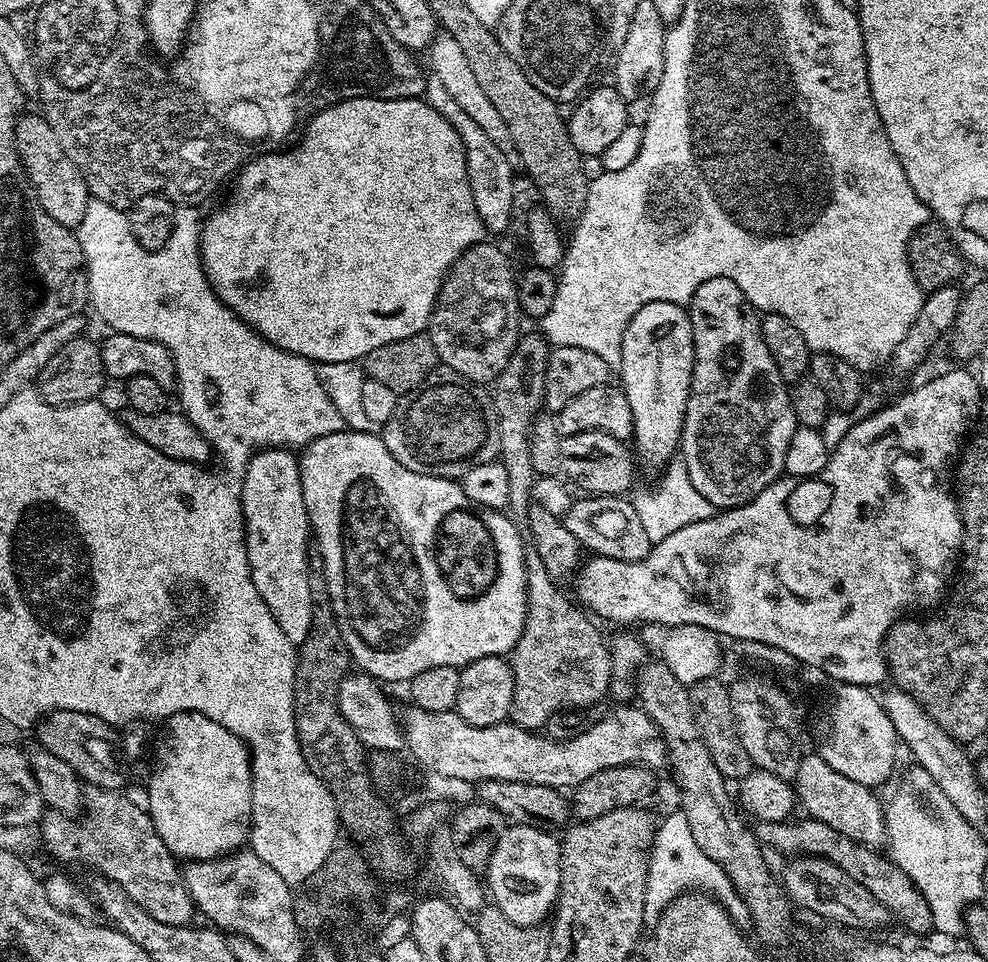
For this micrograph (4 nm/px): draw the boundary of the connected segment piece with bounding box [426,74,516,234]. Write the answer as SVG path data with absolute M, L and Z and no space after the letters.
M435 74L428 76L426 99L435 110L437 116L442 117L445 124L452 127L458 134L460 147L466 154L466 174L468 175L468 194L474 198L474 206L484 223L485 233L504 232L512 224L512 207L516 204L516 184L512 181L512 164L509 153L498 150L490 137L474 123L474 118L454 102L454 97L442 86L442 81Z

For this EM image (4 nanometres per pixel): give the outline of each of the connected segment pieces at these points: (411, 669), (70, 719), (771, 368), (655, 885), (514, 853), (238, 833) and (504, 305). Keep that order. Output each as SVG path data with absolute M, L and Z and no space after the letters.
M345 430L345 431L342 431L342 432L335 432L335 433L334 433L334 434L326 434L326 435L325 435L325 436L323 436L323 437L322 437L322 438L314 438L314 439L313 439L313 440L311 440L311 442L310 442L310 443L308 443L308 444L305 444L305 445L303 445L303 448L302 448L302 451L301 451L301 452L300 452L300 453L299 453L299 456L298 456L298 459L299 459L299 461L300 461L300 477L301 477L301 478L302 478L302 498L303 498L303 499L304 499L304 501L305 501L305 502L306 502L306 510L307 510L307 511L308 511L308 522L309 522L309 525L310 525L310 528L311 528L311 531L312 531L312 532L313 532L313 533L314 533L314 536L315 536L315 539L316 539L316 536L317 536L317 538L318 538L318 539L320 539L320 544L318 544L318 551L320 551L320 553L321 553L321 554L322 554L322 558L323 558L323 559L324 559L324 573L325 573L325 574L326 574L326 578L327 578L327 579L328 579L328 593L329 593L329 594L330 594L330 598L331 598L331 599L332 599L332 605L333 605L333 606L334 606L334 614L335 614L335 615L336 615L336 617L337 617L337 618L338 618L338 626L339 626L339 627L340 627L340 629L341 629L341 630L342 630L342 638L343 638L343 639L344 639L344 641L345 641L345 642L346 642L346 646L347 646L347 647L348 647L348 654L349 654L349 657L351 657L351 659L352 659L352 660L353 660L353 661L354 661L354 664L355 664L355 667L356 667L356 664L357 664L357 666L358 666L358 667L360 667L360 668L357 668L357 669L359 669L359 671L360 671L360 672L361 672L361 673L364 673L364 674L367 674L367 675L370 675L370 676L375 676L375 677L376 677L376 679L377 679L377 680L379 680L379 681L381 681L381 682L387 682L387 680L404 680L404 682L410 682L410 681L412 681L412 680L413 680L413 678L415 678L415 676L417 676L417 675L418 675L418 674L422 674L422 670L434 670L434 666L454 666L454 667L455 667L455 668L459 668L459 669L461 669L461 668L463 668L463 667L464 667L464 665L466 665L466 664L469 664L469 663L470 663L470 662L474 662L474 661L475 661L475 660L477 660L477 659L478 659L478 658L490 658L490 657L491 657L491 656L504 656L504 655L505 655L505 654L508 654L508 653L511 653L511 650L512 650L512 647L513 647L513 646L514 646L514 645L516 645L516 643L517 643L517 642L518 642L518 638L519 638L519 637L520 637L520 635L521 635L521 634L522 634L522 630L523 630L523 629L524 629L524 623L525 623L525 622L526 622L526 610L527 610L527 609L528 609L528 595L527 595L527 594L526 594L526 570L525 570L525 569L524 569L524 549L525 549L525 547L526 547L526 540L525 540L525 537L524 537L524 536L523 536L523 535L522 535L522 532L521 532L521 536L522 536L522 537L520 537L520 532L519 532L519 530L518 530L518 529L516 529L516 524L517 524L517 521L516 521L516 520L515 520L515 519L513 519L513 517L512 517L512 516L511 516L511 515L508 515L508 514L505 514L505 513L504 513L504 512L503 512L503 511L500 511L500 510L497 510L497 509L495 509L495 508L480 508L480 507L479 507L479 506L478 506L478 505L477 505L477 504L476 504L476 503L474 503L474 502L473 502L473 501L472 501L472 500L471 500L471 499L470 499L470 498L466 498L466 494L465 494L465 493L464 493L464 489L463 489L463 487L461 487L461 485L460 485L460 484L459 484L459 483L457 483L457 481L456 481L456 480L447 480L447 479L446 479L446 478L442 478L442 477L441 477L441 476L427 476L427 475L426 475L426 474L418 474L418 473L417 473L417 472L415 472L415 471L414 471L414 470L406 470L406 466L402 466L402 462L398 462L398 458L394 458L394 457L393 457L393 456L384 456L384 450L385 450L385 448L387 448L387 447L386 447L386 445L384 445L384 442L383 442L383 439L381 439L381 437L380 437L380 436L379 436L379 435L376 435L376 434L373 434L373 433L370 433L370 432L354 432L354 431L351 431L351 430Z
M55 709L49 711L35 725L34 731L39 747L50 750L50 754L62 758L62 762L72 765L76 775L85 785L97 788L123 789L124 768L120 765L122 752L118 747L118 732L113 725L107 724L102 718L73 712L72 709Z
M721 276L702 282L692 296L687 314L692 319L694 370L679 451L689 471L690 482L699 494L717 509L736 508L741 502L753 500L765 484L781 475L786 446L790 446L790 438L794 438L798 427L790 388L782 374L778 374L770 350L766 350L757 309L753 308L746 294L738 290L738 282Z
M675 810L664 821L659 821L655 832L655 841L650 848L647 872L647 882L644 896L644 921L654 924L660 919L661 913L668 904L677 899L683 892L705 891L717 897L727 909L729 916L737 924L751 921L748 907L741 901L739 895L732 888L729 876L712 859L707 858L696 848L694 838L691 837L689 823L686 822L683 811Z
M513 823L504 828L490 854L486 869L487 891L502 914L518 926L534 928L543 925L553 915L557 903L561 841L548 832L551 831L535 823Z
M197 712L174 714L163 721L162 727L164 727L164 733L161 734L160 741L156 744L156 773L148 780L148 804L146 803L146 811L152 817L154 830L158 830L158 838L162 838L162 842L171 850L173 856L184 862L215 860L217 856L224 856L243 849L249 843L252 831L252 766L254 760L250 755L248 745L243 740L239 740L230 730L226 730L226 726Z
M481 242L473 248L461 252L457 260L453 260L452 268L444 277L444 284L436 294L436 305L432 307L432 318L428 321L427 335L434 342L434 350L439 363L468 381L489 385L500 376L510 360L510 354L516 348L518 333L521 331L522 313L518 294L516 293L517 273L512 273L512 264L508 256L496 244Z

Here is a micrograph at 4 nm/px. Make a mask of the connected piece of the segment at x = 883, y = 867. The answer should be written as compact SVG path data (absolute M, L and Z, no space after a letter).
M789 818L782 822L759 821L754 828L757 840L765 849L785 852L785 857L788 858L799 855L821 856L824 860L834 862L834 866L846 870L846 874L850 874L854 882L866 886L866 890L870 890L870 894L874 894L874 898L878 898L878 902L886 906L897 925L900 923L908 932L933 931L930 906L926 898L922 898L922 890L918 890L912 879L887 855L879 856L875 847L854 842L854 838L846 838L846 834L838 834L838 830L834 830L834 826L826 826L826 822L811 818L796 819Z

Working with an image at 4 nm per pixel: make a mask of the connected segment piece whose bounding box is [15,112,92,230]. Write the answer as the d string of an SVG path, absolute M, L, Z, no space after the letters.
M23 113L16 121L15 128L16 152L23 164L39 204L46 214L50 215L59 225L75 229L81 224L86 214L86 206L92 199L88 183L82 178L81 172L73 164L73 160L62 150L58 136L48 120L41 113Z

